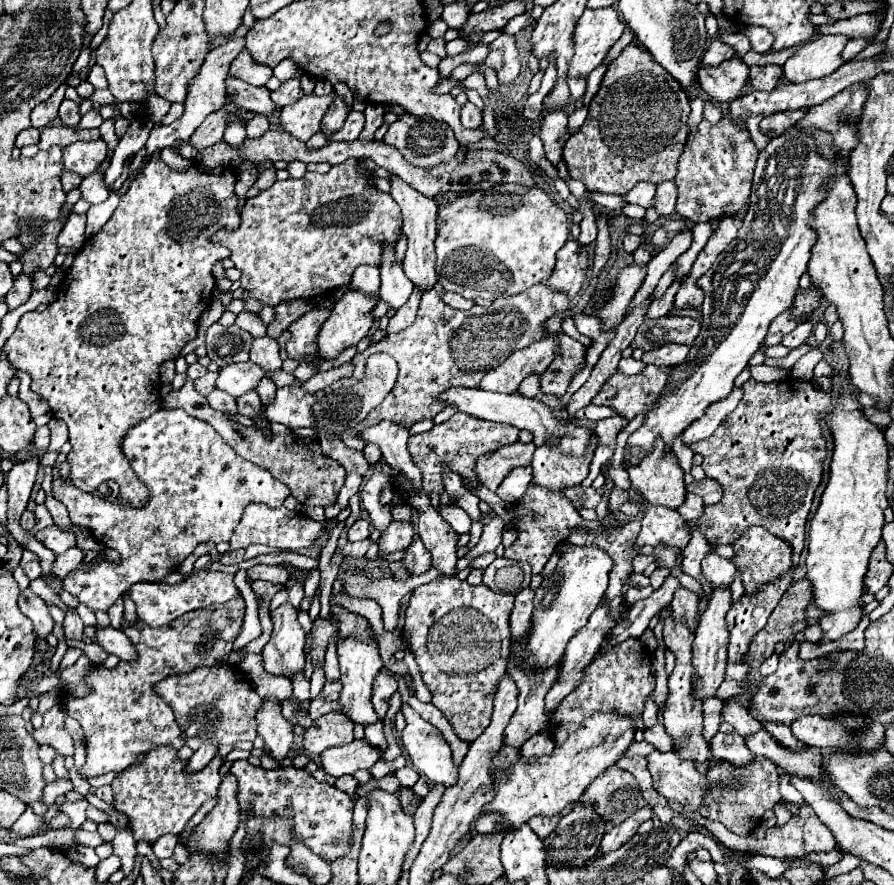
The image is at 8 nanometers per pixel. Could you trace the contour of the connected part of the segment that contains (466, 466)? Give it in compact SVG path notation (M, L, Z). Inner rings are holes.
M458 412L450 420L442 424L434 424L432 430L412 434L408 440L408 450L412 454L414 464L422 472L422 488L420 494L444 494L444 480L442 480L442 470L450 468L452 472L460 474L472 488L480 488L482 482L474 474L474 466L480 456L492 454L506 444L518 442L518 430L514 426L506 426L500 422L488 422L480 418L472 418L470 414Z

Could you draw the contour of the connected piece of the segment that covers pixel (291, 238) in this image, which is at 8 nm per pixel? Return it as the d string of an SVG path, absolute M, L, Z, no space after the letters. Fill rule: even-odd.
M348 158L336 164L326 174L306 172L304 178L276 180L272 188L260 192L256 198L248 198L242 224L236 232L218 232L216 240L232 250L230 258L236 268L242 270L242 288L248 292L244 298L244 310L258 312L260 304L278 306L286 300L316 300L340 286L346 286L352 272L360 264L382 264L384 246L394 246L402 234L402 214L394 198L364 178L358 172L358 160Z

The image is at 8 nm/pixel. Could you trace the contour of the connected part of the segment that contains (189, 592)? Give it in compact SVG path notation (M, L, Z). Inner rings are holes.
M200 570L190 574L182 584L170 586L170 584L150 584L150 582L136 582L132 584L126 592L136 604L136 614L142 622L146 622L152 628L166 626L174 618L186 614L188 610L212 606L212 604L224 604L240 596L238 586L232 580L232 574L222 574L222 572L210 572L210 570Z

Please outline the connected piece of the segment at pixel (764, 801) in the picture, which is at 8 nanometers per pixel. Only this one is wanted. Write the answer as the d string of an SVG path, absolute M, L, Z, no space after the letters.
M756 756L756 762L752 762L752 766L732 766L730 762L722 762L708 768L708 778L712 778L716 786L720 786L720 796L724 798L724 802L708 802L708 812L704 810L702 816L722 822L738 836L752 834L764 813L773 809L780 800L776 764L768 762L768 758Z

